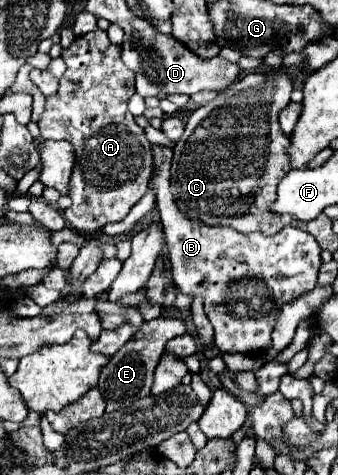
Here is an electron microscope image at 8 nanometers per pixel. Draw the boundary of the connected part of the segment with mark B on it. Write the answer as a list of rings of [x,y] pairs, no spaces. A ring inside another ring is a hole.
[[[163,146],[163,156],[165,160],[155,166],[155,172],[151,176],[151,188],[155,192],[155,202],[157,202],[157,210],[161,216],[161,222],[165,226],[165,240],[167,240],[167,252],[171,258],[171,266],[173,266],[173,280],[177,282],[177,288],[183,294],[191,294],[191,296],[203,296],[205,300],[205,312],[209,322],[215,328],[215,346],[219,348],[221,354],[253,354],[253,352],[265,352],[271,346],[271,332],[277,320],[277,314],[281,310],[281,306],[285,302],[291,302],[293,298],[299,298],[303,292],[309,292],[315,288],[317,284],[317,272],[321,266],[321,248],[317,244],[317,240],[311,234],[305,234],[299,228],[291,228],[289,230],[281,230],[281,234],[277,236],[263,236],[261,232],[252,232],[243,234],[233,230],[231,227],[225,226],[207,226],[199,220],[191,220],[187,218],[175,204],[175,198],[171,194],[171,156],[173,150],[169,146]],[[235,278],[243,278],[243,280],[261,280],[265,286],[261,286],[261,282],[241,282],[241,286],[233,286],[233,302],[231,300],[231,290],[223,288],[223,282],[231,282]]]

